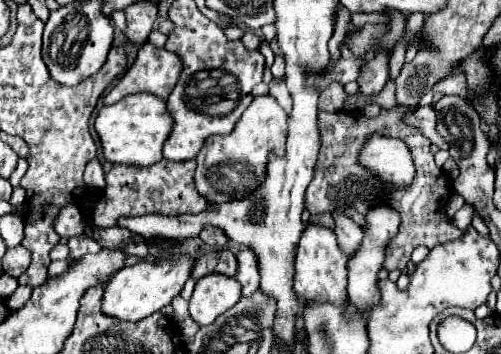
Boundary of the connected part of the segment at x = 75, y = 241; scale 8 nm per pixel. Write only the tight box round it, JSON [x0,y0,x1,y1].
[67,235,101,259]

